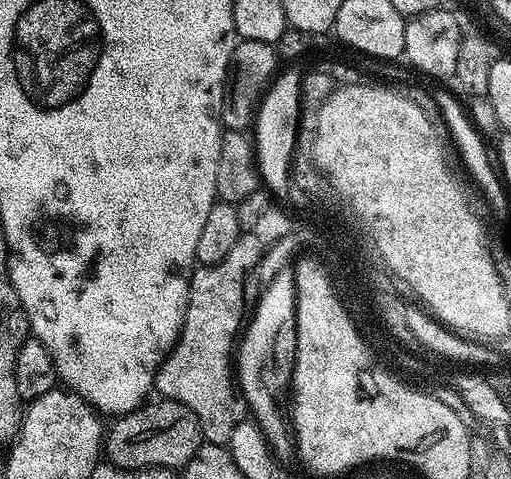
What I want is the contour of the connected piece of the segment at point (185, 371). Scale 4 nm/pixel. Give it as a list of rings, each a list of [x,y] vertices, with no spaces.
[[[243,232],[238,237],[236,246],[232,246],[232,250],[228,250],[228,254],[224,254],[220,262],[204,264],[191,271],[190,297],[186,303],[186,317],[182,323],[182,333],[179,334],[173,348],[165,353],[163,362],[158,367],[157,374],[154,375],[154,388],[157,395],[188,406],[188,410],[196,414],[200,422],[202,439],[208,444],[229,445],[232,430],[236,430],[236,426],[248,416],[246,399],[242,396],[241,387],[236,379],[236,341],[243,331],[244,317],[248,312],[246,275],[254,267],[259,267],[263,253],[264,245],[260,242],[260,238]]]

